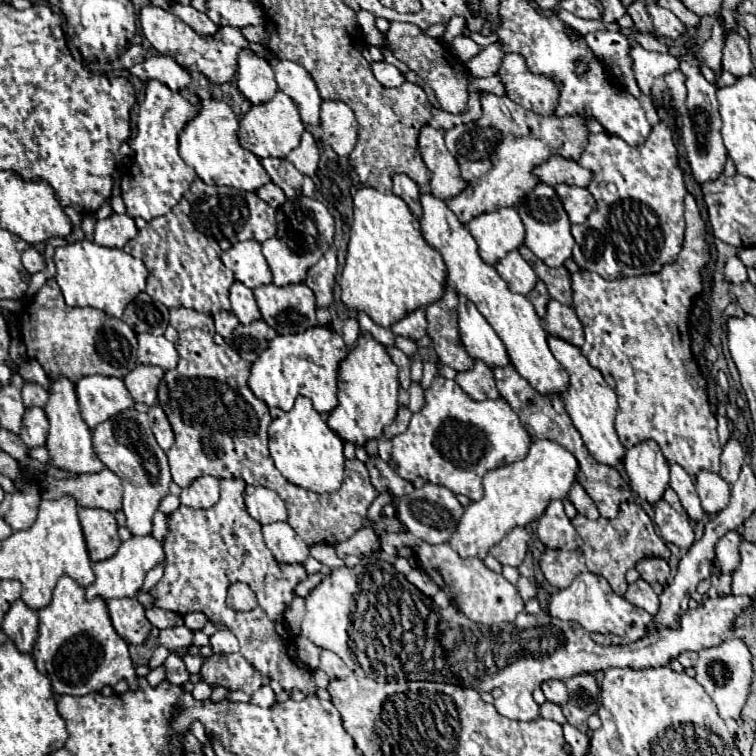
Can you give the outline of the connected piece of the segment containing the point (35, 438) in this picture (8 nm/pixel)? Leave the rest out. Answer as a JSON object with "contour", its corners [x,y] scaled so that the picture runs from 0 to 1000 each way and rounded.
{"contour":[[[52,537],[33,540],[30,566],[28,566],[28,574],[25,577],[36,587],[36,593],[60,590],[62,571],[65,571],[65,556],[62,556],[57,540],[52,540]]]}

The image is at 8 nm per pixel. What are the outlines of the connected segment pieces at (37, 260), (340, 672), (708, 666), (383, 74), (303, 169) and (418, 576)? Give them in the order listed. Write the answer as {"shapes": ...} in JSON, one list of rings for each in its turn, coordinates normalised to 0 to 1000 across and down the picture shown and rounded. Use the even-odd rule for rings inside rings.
{"shapes":[[[[38,325],[38,328],[30,333],[30,352],[33,352],[33,357],[36,357],[38,362],[54,360],[54,357],[60,357],[60,341],[57,341],[57,336],[54,336],[49,328]]],[[[427,860],[427,862],[425,862],[425,878],[422,878],[422,884],[425,884],[435,897],[459,897],[462,889],[464,889],[464,886],[454,878],[454,873],[451,873],[446,865],[435,862],[435,860]]],[[[964,841],[956,852],[933,857],[925,862],[925,873],[919,881],[919,899],[933,910],[933,915],[946,926],[948,939],[956,952],[978,950],[985,926],[991,921],[991,910],[996,902],[996,881],[993,881],[993,862],[988,852],[972,841]]],[[[504,79],[504,82],[491,82],[491,87],[493,87],[496,103],[499,103],[507,114],[512,114],[512,116],[522,116],[522,114],[530,114],[530,111],[536,108],[536,101],[533,101],[522,87],[512,85],[509,79]]],[[[401,175],[398,180],[398,190],[382,201],[380,212],[403,233],[415,234],[422,217],[422,196],[417,183],[411,180],[411,175]]],[[[554,751],[544,754],[544,757],[538,759],[538,767],[541,767],[544,772],[549,772],[562,788],[575,788],[578,780],[581,780],[581,775],[578,775],[560,754],[554,754]]]]}

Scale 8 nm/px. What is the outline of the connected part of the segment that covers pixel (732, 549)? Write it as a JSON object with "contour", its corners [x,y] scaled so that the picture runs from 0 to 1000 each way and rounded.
{"contour":[[[972,701],[959,706],[948,717],[948,722],[946,722],[948,741],[946,741],[946,746],[956,759],[970,759],[972,751],[978,749],[978,720],[980,720],[980,709]]]}

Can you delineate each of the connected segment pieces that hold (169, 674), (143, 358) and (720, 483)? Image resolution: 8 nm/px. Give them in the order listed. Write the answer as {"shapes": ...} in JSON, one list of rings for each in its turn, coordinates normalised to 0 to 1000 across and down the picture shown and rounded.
{"shapes":[[[[226,862],[221,870],[218,870],[218,899],[226,902],[226,905],[245,905],[250,899],[250,892],[245,886],[245,878],[242,878],[242,870],[231,862]]],[[[189,439],[181,447],[184,447],[181,468],[184,468],[187,481],[213,484],[216,489],[229,489],[229,484],[234,484],[237,468],[231,463],[231,455],[224,452],[218,444],[205,444],[205,442]]],[[[925,624],[922,630],[922,653],[927,659],[927,669],[935,680],[954,677],[967,659],[967,643],[943,624]]]]}

